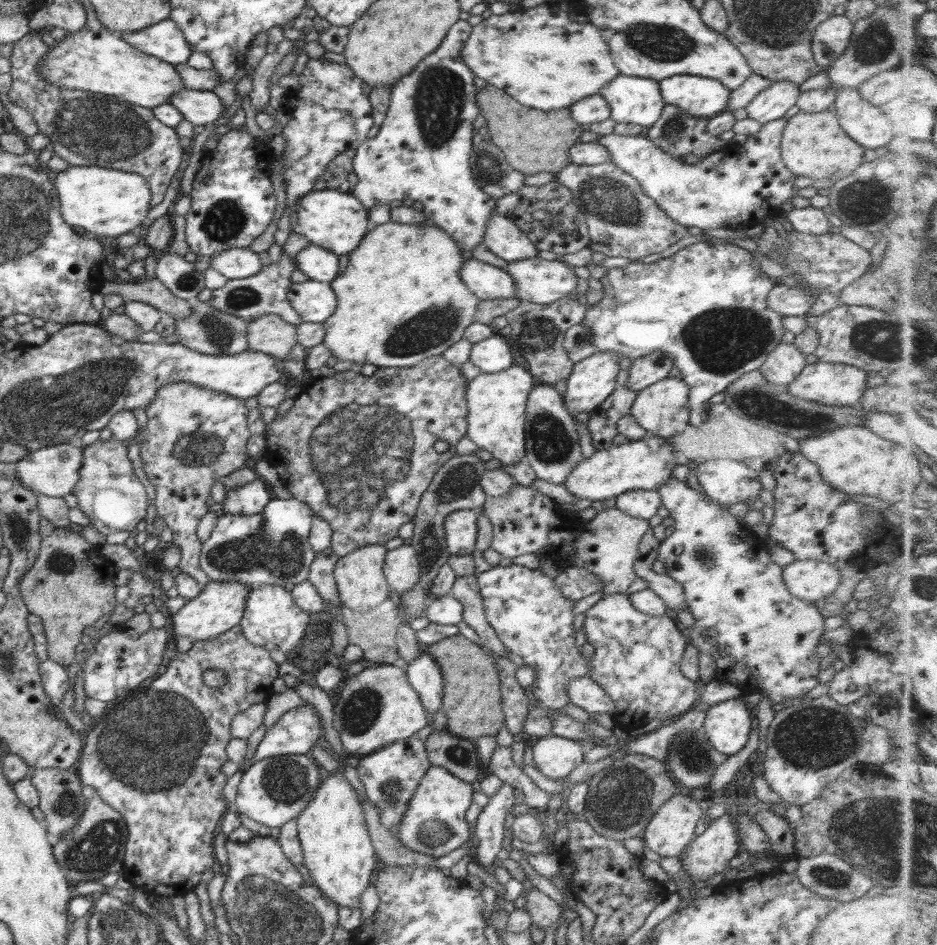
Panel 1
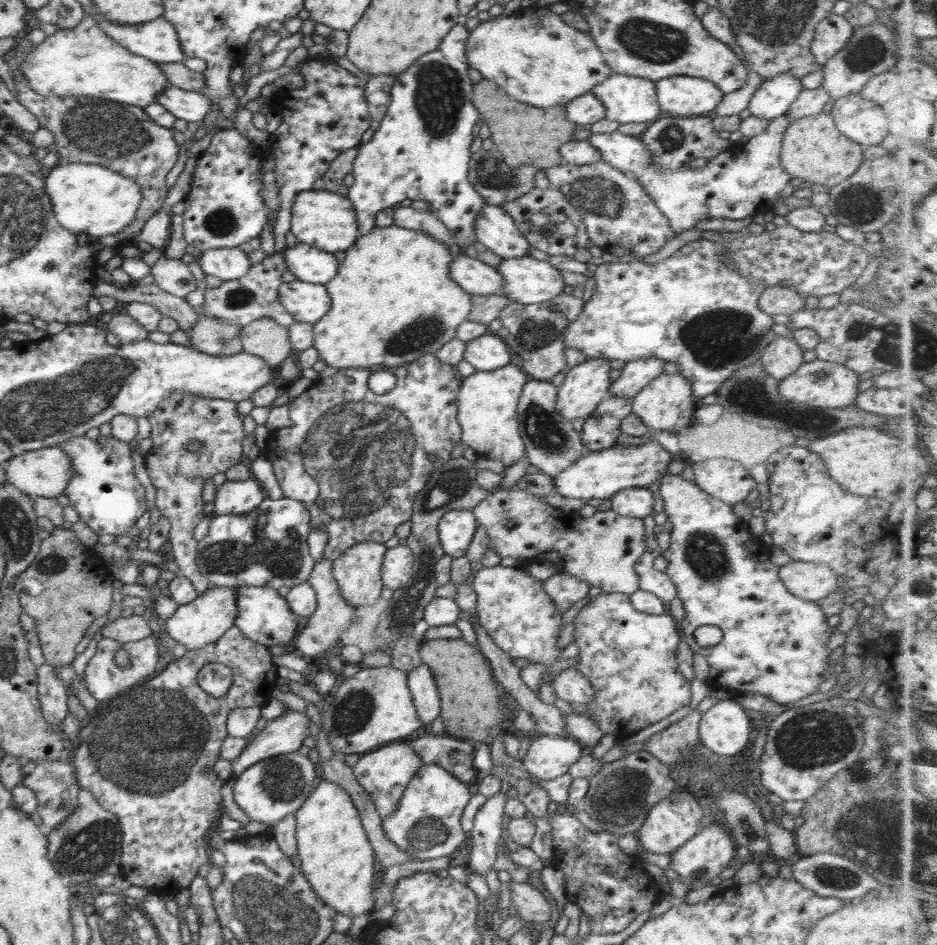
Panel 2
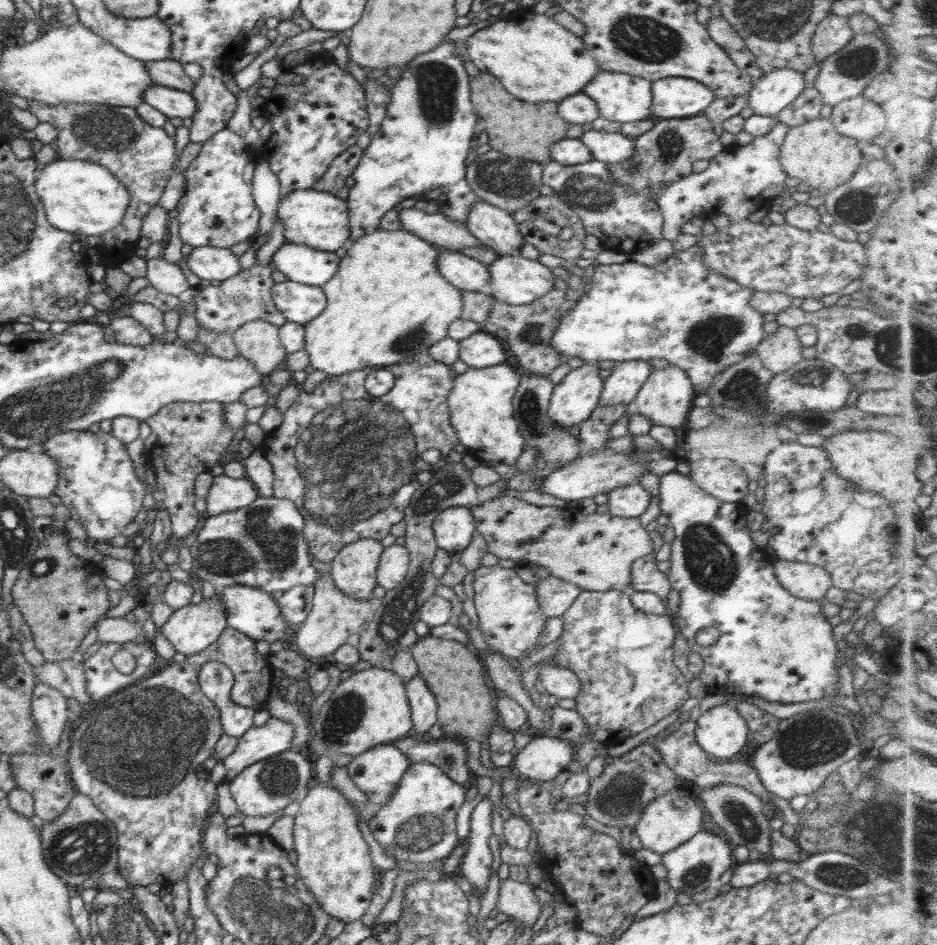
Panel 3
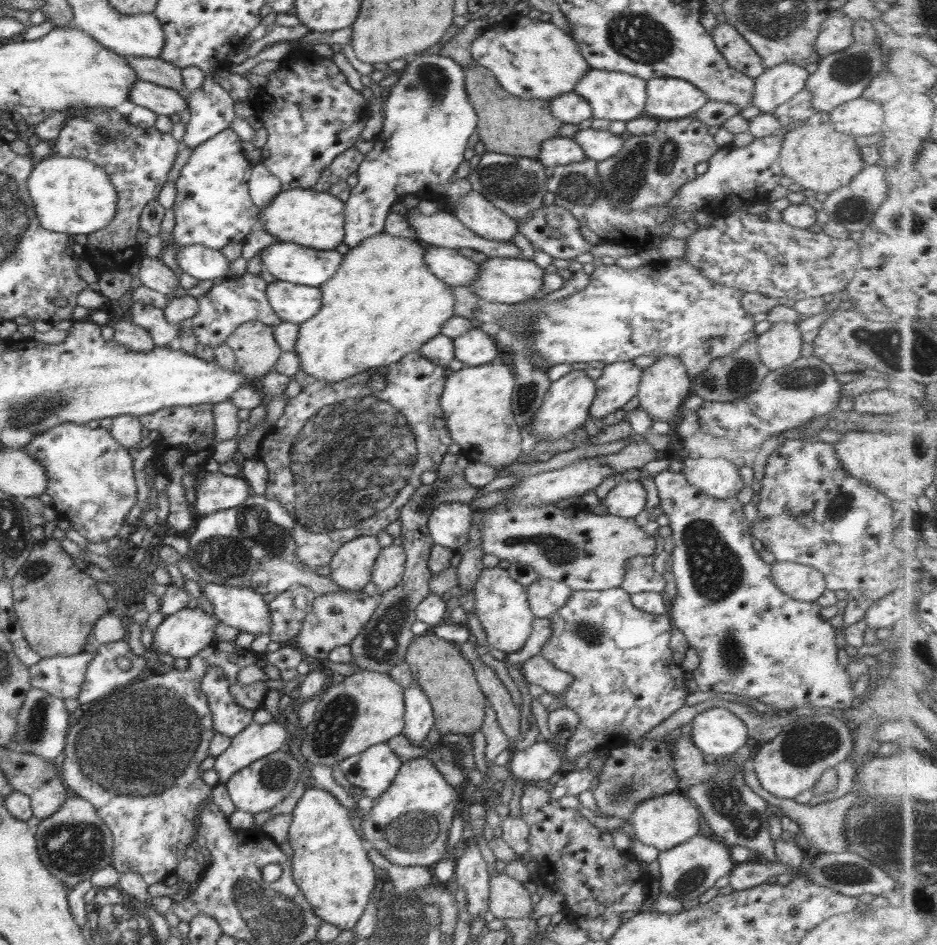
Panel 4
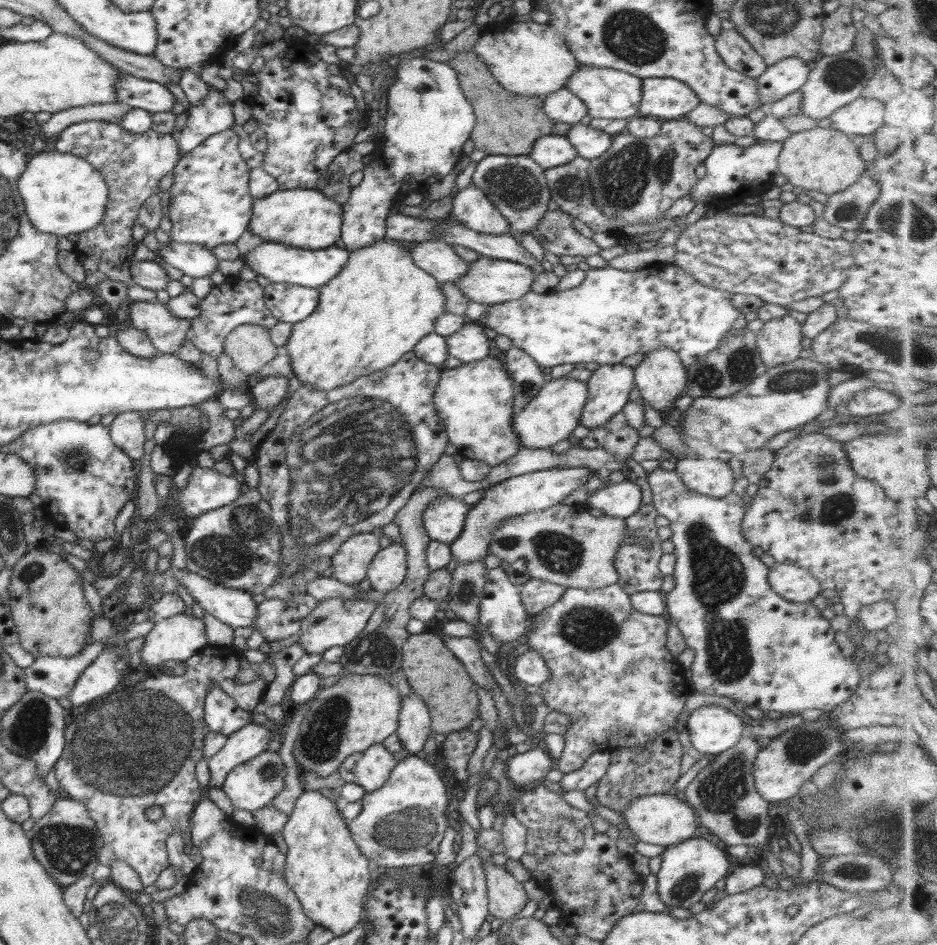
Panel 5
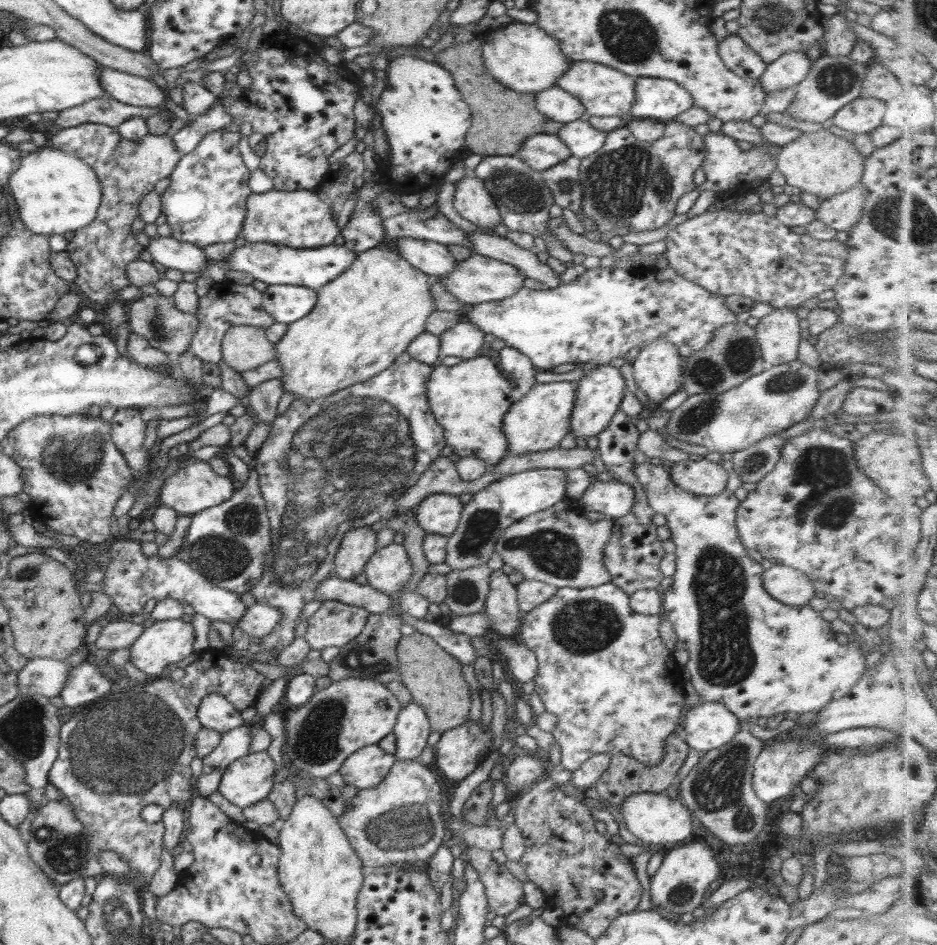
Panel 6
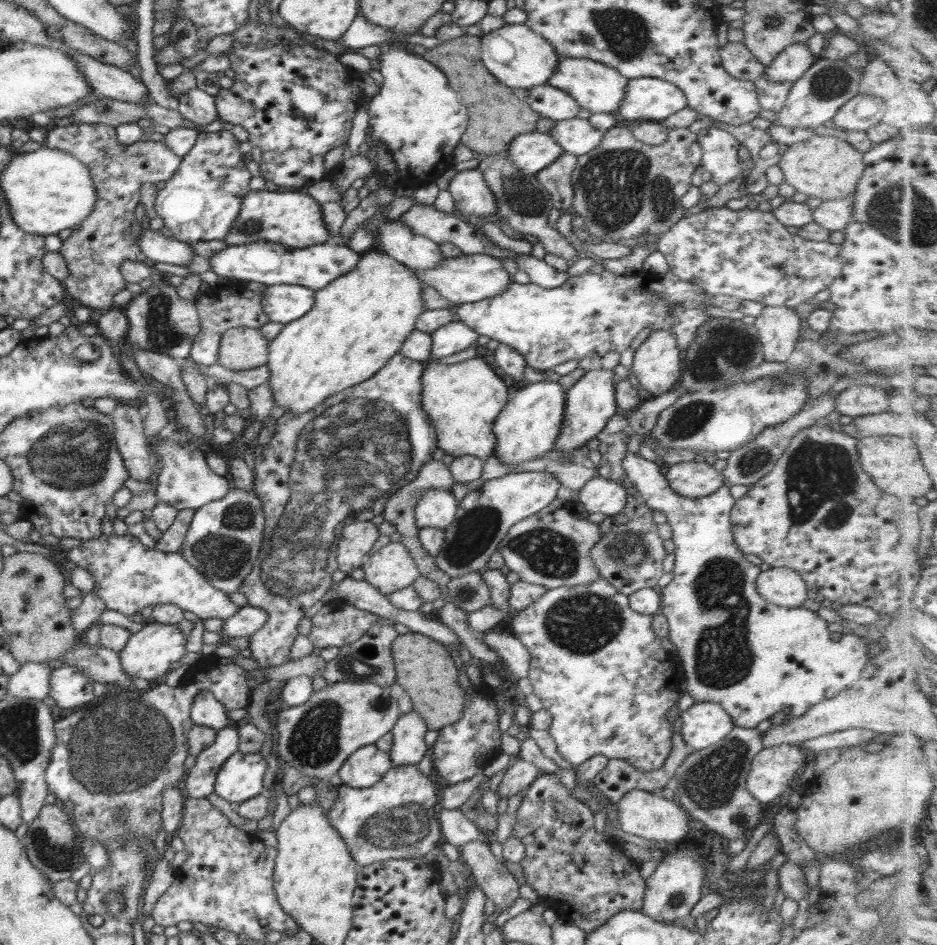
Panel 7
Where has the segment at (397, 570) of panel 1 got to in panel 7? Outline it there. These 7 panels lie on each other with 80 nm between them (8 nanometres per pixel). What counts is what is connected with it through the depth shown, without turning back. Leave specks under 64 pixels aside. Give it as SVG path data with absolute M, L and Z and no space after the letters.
M389 542L362 564L365 581L382 594L402 590L413 584L419 574L408 549L400 542Z

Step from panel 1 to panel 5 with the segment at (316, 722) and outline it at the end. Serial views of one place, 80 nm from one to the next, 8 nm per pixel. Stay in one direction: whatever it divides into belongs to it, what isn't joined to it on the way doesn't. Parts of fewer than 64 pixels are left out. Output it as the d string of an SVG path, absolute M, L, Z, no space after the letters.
M252 722L227 736L224 746L207 759L210 770L208 788L221 788L228 772L249 758L267 750L271 740L278 738L278 732L272 732L262 724Z

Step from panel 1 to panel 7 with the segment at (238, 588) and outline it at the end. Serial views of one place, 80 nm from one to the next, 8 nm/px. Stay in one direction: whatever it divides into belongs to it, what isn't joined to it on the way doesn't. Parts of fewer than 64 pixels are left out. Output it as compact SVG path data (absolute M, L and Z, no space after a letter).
M148 621L142 629L132 633L127 643L119 650L122 670L127 676L144 678L152 684L161 681L169 672L169 664L180 660L186 650L186 635L180 631L178 624L160 624Z

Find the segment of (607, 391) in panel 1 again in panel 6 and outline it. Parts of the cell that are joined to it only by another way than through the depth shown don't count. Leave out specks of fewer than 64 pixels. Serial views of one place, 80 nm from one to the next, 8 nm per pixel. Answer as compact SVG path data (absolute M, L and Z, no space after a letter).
M550 382L536 384L526 398L516 398L508 414L503 418L503 431L508 441L509 452L526 454L548 450L559 446L560 440L568 434L574 406L578 398L577 389L571 382Z

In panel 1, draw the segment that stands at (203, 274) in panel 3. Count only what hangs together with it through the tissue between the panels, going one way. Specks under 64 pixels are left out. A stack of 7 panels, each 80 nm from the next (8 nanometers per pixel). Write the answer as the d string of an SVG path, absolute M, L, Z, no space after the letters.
M231 248L210 257L214 268L228 279L246 278L256 274L264 265L250 248Z

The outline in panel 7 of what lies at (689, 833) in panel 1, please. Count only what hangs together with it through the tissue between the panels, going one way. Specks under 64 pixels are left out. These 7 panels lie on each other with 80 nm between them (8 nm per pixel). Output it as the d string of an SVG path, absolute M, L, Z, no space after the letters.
M645 790L628 791L618 802L619 829L630 835L644 838L654 843L668 842L681 845L684 836L689 832L690 817L673 801L670 801L656 792Z

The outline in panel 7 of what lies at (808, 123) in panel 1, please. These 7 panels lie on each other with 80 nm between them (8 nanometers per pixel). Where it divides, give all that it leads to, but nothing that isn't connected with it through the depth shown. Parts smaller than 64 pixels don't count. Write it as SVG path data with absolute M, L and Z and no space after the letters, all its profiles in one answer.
M817 133L808 140L788 146L777 165L782 169L785 182L793 186L796 192L823 201L853 194L865 171L863 153L840 137Z

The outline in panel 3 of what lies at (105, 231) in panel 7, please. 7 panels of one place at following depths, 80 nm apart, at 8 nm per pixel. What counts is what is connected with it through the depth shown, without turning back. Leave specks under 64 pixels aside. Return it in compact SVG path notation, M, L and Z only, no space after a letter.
M28 100L29 111L38 118L39 123L52 124L57 130L53 143L56 157L66 160L81 160L96 163L107 168L116 180L127 186L131 194L125 217L120 224L100 238L103 243L97 248L101 251L104 266L119 267L124 260L134 254L141 237L141 226L145 214L159 204L163 188L173 174L177 162L175 139L164 129L144 123L144 119L132 106L108 106L106 104L78 104L61 102L56 106Z

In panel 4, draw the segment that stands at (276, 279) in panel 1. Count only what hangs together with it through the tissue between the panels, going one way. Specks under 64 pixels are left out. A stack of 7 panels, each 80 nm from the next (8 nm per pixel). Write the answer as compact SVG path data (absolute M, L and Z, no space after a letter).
M246 272L237 277L225 278L222 283L212 286L206 294L196 298L194 301L198 311L189 320L194 336L198 336L198 343L212 348L222 345L235 328L246 322L259 321L274 328L282 324L283 321L270 306L266 289L267 283L259 274Z

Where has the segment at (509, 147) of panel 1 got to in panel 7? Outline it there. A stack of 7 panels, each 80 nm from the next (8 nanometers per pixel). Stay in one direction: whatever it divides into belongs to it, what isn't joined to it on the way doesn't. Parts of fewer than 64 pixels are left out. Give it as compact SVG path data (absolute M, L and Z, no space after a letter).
M462 35L449 41L440 41L438 46L427 49L423 57L437 66L448 79L448 86L462 96L462 102L469 113L470 122L468 128L461 136L462 144L465 144L470 150L478 152L481 155L504 155L511 140L519 134L535 131L537 122L542 118L535 110L530 108L527 103L527 92L524 89L511 89L509 86L502 84L495 76L492 76L480 58L481 37L472 35Z

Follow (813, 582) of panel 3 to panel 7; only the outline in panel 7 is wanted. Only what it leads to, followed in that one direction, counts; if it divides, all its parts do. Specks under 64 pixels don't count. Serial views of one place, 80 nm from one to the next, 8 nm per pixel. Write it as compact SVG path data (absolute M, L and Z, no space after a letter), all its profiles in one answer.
M770 567L756 577L757 593L772 605L797 608L812 596L800 575L788 567Z

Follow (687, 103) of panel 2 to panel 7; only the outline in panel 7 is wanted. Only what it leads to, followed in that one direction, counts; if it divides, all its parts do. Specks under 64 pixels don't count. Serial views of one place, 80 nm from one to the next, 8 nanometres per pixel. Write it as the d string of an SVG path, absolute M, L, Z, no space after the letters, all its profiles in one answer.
M633 78L617 110L622 120L660 122L687 106L684 91L659 78Z

